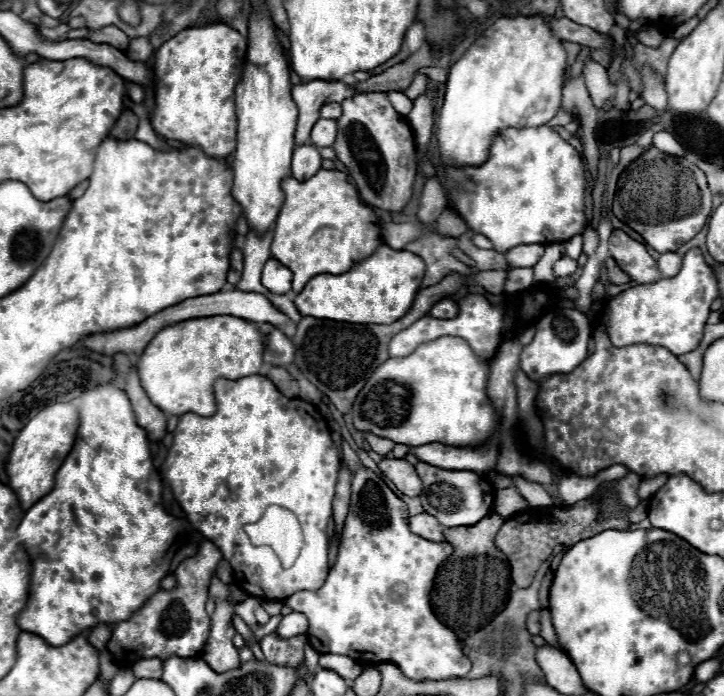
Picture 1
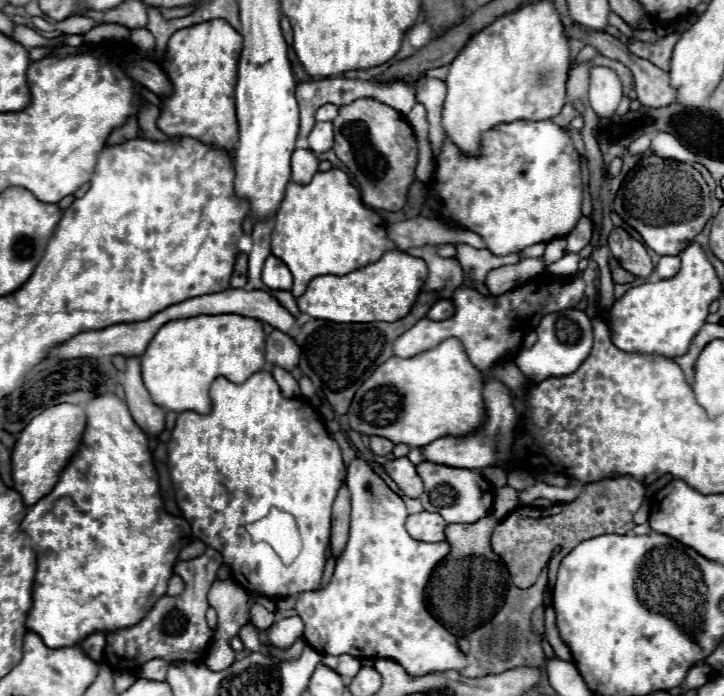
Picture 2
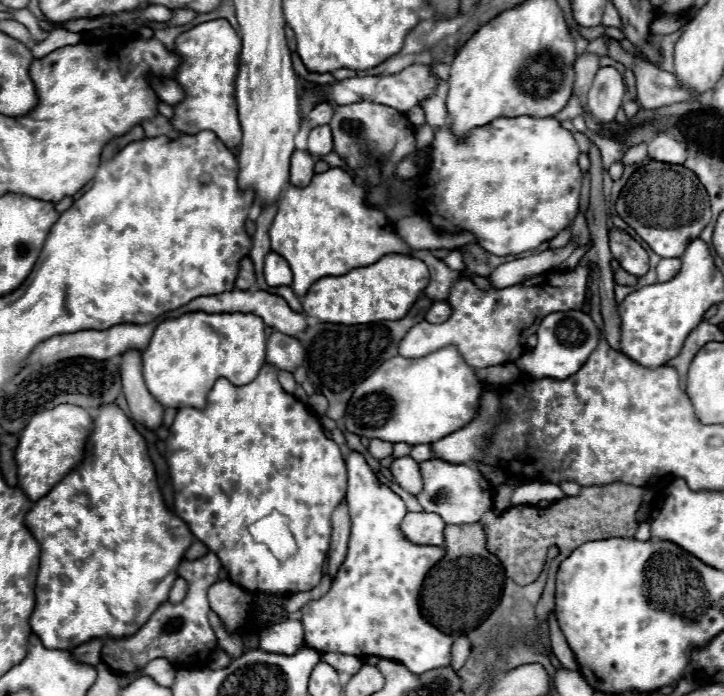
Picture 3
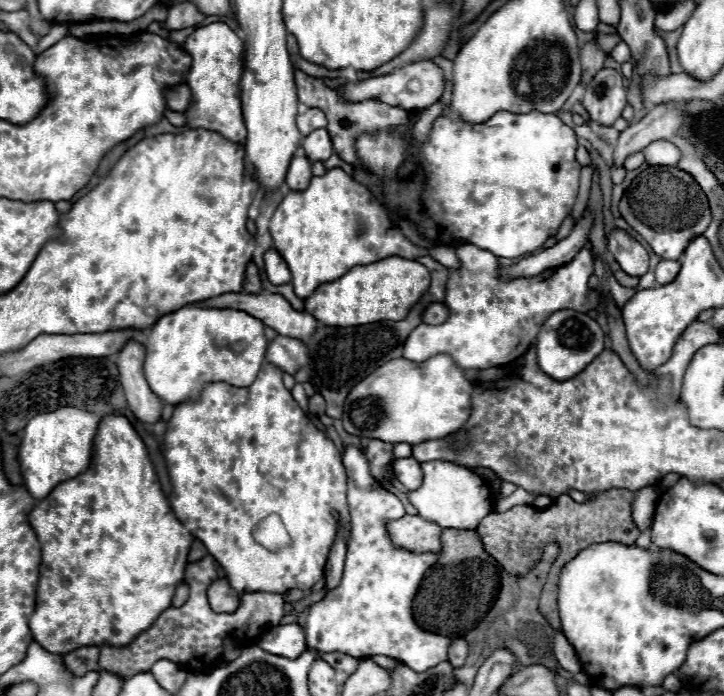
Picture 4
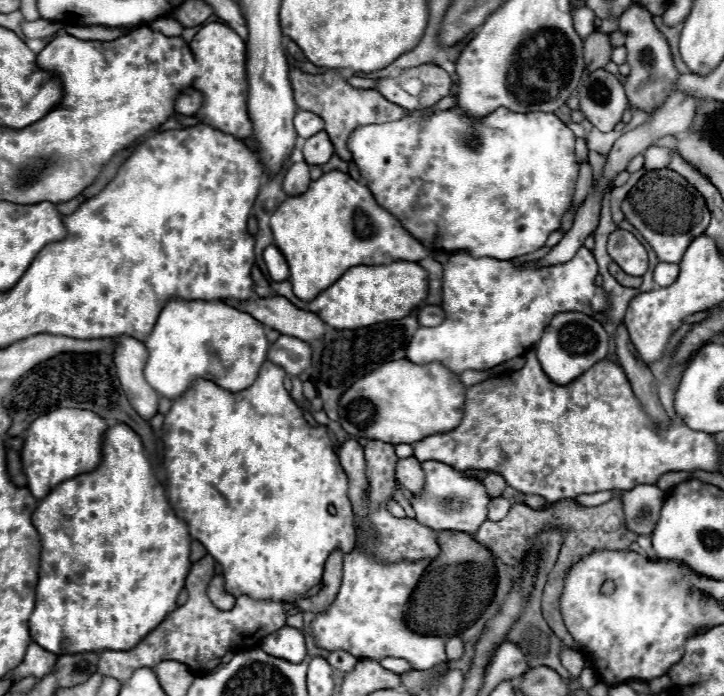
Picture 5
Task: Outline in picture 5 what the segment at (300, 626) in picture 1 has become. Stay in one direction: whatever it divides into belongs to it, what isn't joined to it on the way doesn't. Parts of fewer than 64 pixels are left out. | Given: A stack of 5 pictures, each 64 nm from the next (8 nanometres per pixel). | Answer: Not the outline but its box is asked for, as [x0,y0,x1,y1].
[262,626,306,664]

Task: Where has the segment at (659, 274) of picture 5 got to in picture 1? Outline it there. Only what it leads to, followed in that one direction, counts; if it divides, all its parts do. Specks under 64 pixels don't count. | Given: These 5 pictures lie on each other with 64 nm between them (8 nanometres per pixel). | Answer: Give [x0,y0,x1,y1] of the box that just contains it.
[658,252,682,278]

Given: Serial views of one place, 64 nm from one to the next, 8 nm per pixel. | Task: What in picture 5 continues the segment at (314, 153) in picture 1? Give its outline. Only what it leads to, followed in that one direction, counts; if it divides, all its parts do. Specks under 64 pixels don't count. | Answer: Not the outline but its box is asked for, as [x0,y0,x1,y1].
[284,162,310,196]

